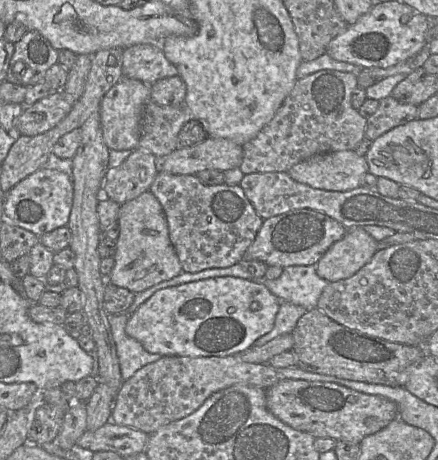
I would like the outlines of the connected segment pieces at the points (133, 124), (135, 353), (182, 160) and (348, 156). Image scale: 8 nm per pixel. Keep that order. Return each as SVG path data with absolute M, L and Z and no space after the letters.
M121 78L104 95L100 104L100 125L103 139L109 149L134 150L138 148L140 124L145 104L151 99L150 87L142 81Z
M132 305L127 311L110 315L108 322L119 360L121 377L125 381L143 366L159 360L161 354L147 352L140 342L131 338L125 331Z
M207 136L200 143L175 149L159 159L159 171L174 175L197 175L204 170L237 168L243 158L243 146L227 138Z
M344 150L312 156L295 164L287 173L312 188L344 192L361 186L361 178L367 172L365 157Z

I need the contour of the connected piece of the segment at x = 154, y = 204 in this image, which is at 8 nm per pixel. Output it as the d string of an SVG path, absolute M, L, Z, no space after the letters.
M144 192L122 204L117 222L120 226L120 235L116 241L116 252L113 257L115 265L107 279L110 283L137 294L183 272L170 240L165 212L153 193Z

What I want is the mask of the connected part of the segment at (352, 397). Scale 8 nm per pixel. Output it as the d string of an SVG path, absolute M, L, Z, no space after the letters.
M280 379L266 389L266 404L274 416L296 430L307 432L315 438L358 444L366 436L385 428L399 415L397 405L385 397L321 381Z

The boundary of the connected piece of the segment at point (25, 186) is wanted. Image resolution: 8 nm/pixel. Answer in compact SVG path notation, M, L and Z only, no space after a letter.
M42 167L21 180L5 194L4 219L40 237L59 227L67 226L73 198L72 176L56 169Z

